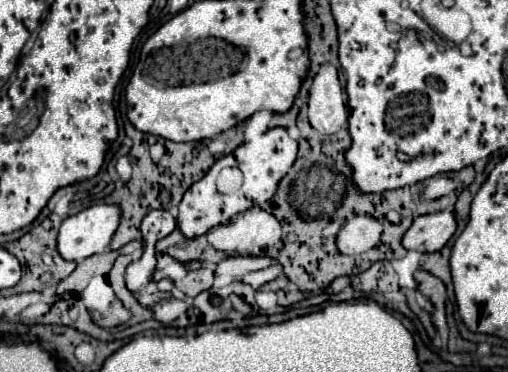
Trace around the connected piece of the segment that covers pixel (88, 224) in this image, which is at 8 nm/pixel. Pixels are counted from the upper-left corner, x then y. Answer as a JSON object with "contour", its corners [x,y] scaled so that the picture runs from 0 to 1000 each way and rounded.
{"contour":[[[183,551],[132,583],[116,610],[112,675],[128,702],[163,702],[187,680],[207,680],[234,605],[226,551]]]}

